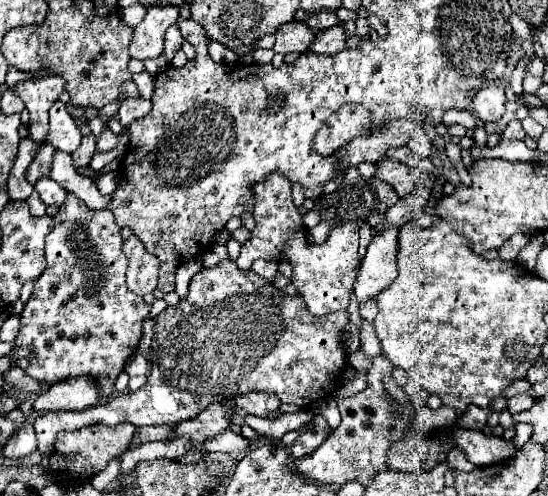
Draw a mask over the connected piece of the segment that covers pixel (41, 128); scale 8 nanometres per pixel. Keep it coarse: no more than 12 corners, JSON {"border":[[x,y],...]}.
{"border":[[60,76],[18,82],[30,112],[30,138],[46,142],[48,110],[64,90]]}

